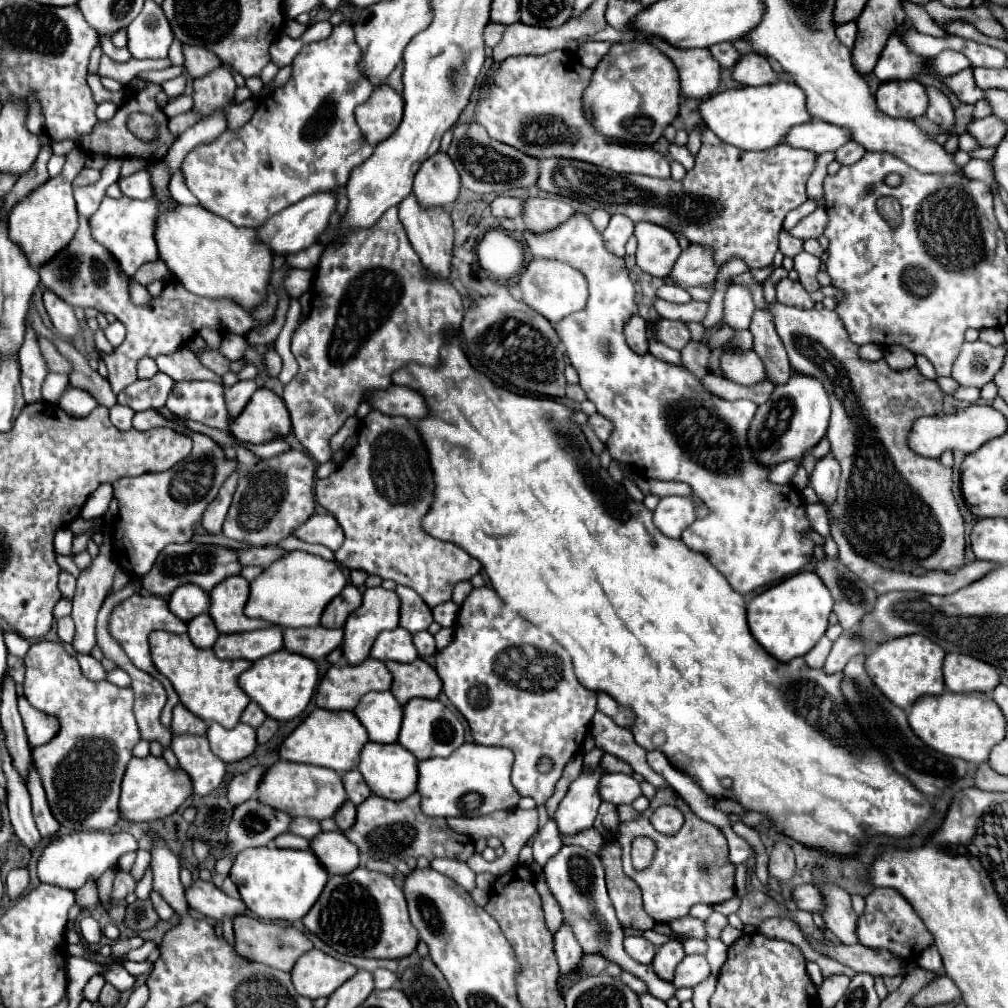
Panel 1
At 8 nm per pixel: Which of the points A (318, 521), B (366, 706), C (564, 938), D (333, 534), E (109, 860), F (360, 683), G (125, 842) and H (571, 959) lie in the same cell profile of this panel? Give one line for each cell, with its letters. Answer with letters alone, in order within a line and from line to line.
A D
B
C H
E G
F

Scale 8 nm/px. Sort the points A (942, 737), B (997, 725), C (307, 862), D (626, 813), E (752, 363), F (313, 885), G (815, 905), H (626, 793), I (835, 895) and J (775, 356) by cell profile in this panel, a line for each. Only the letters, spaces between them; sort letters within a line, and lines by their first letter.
A B
C F
D
E
G
H
I
J

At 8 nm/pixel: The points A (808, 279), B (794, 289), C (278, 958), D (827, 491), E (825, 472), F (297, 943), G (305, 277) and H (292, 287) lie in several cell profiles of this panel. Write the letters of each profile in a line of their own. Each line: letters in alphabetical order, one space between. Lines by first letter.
A
B
C F
D E
G H

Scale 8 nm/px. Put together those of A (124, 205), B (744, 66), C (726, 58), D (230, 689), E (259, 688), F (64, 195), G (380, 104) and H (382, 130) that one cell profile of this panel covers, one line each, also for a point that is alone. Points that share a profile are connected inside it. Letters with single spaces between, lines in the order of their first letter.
A
B
C
D
E
F
G H

